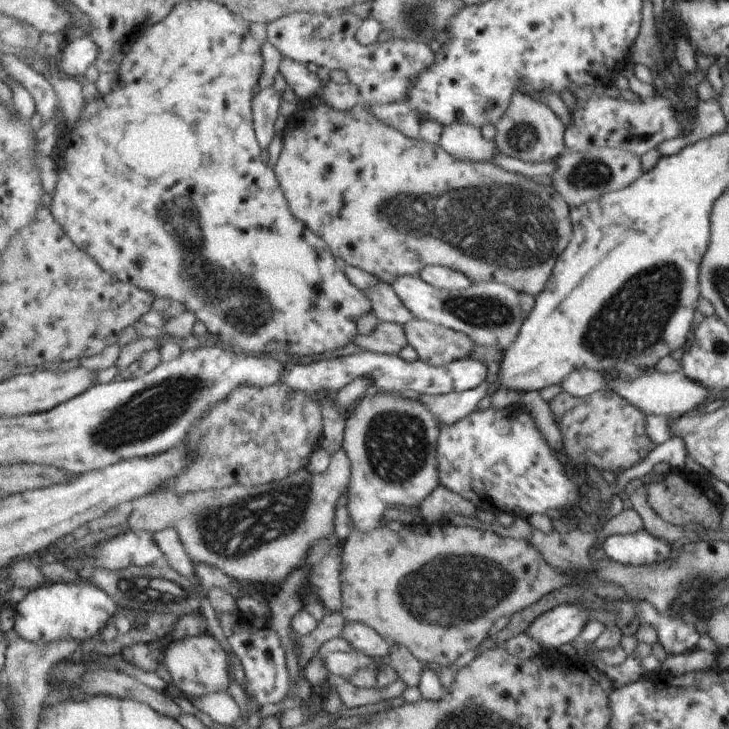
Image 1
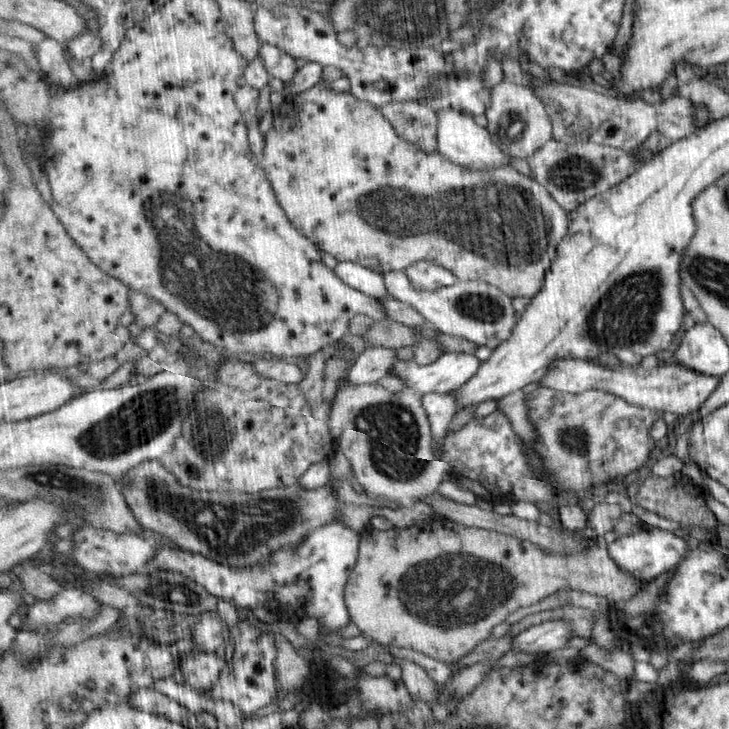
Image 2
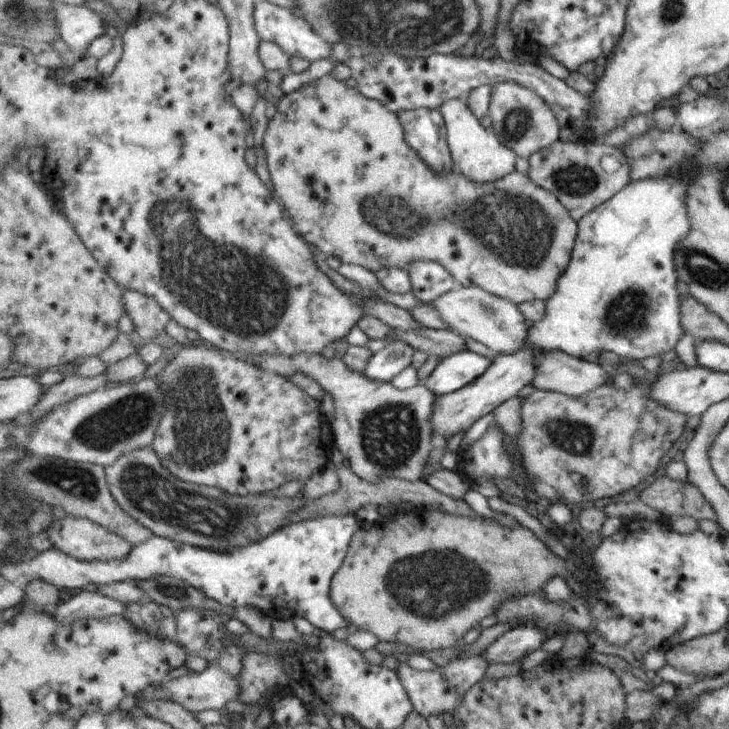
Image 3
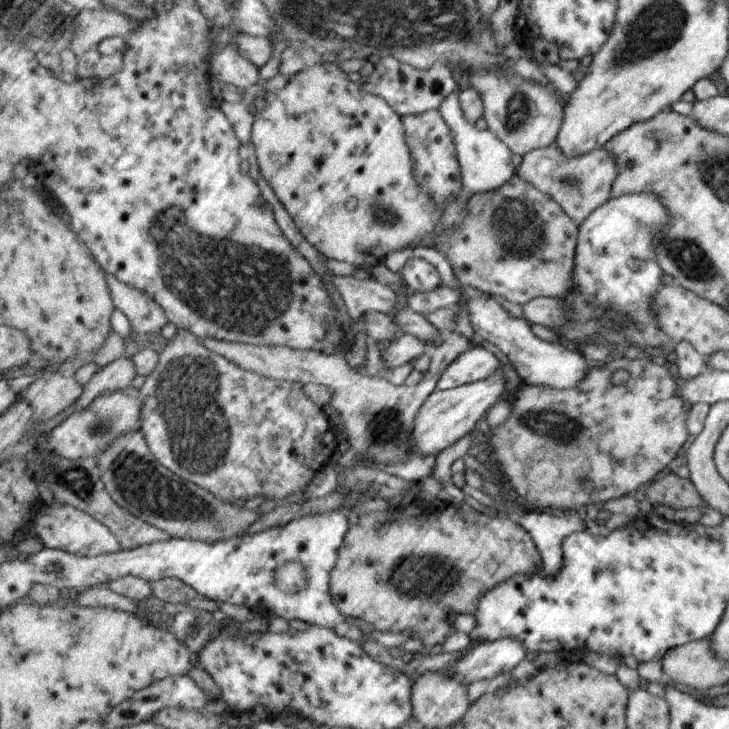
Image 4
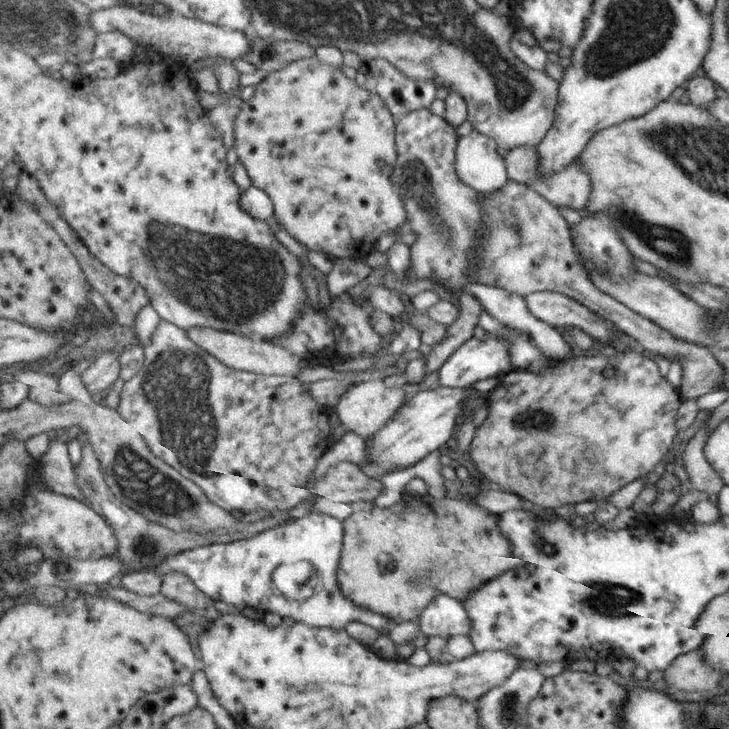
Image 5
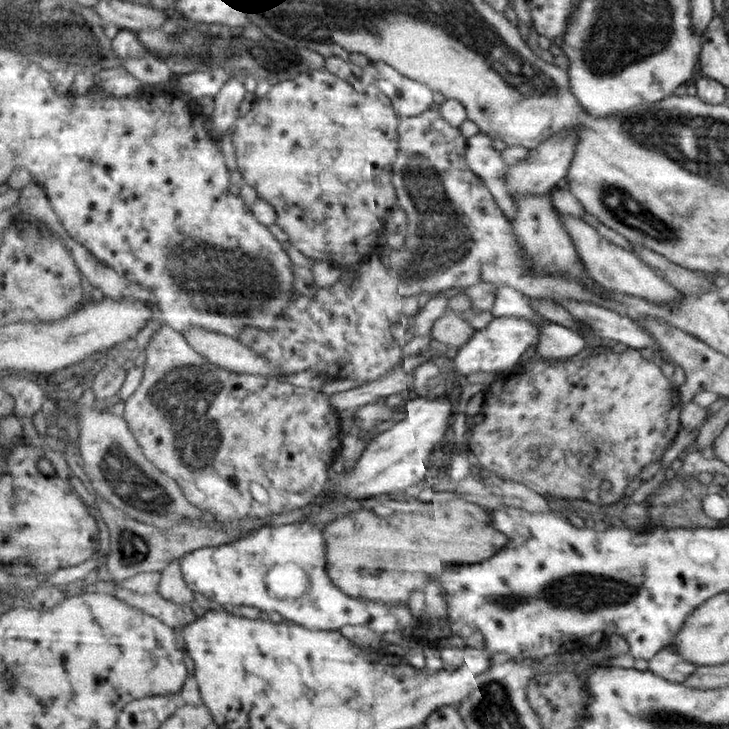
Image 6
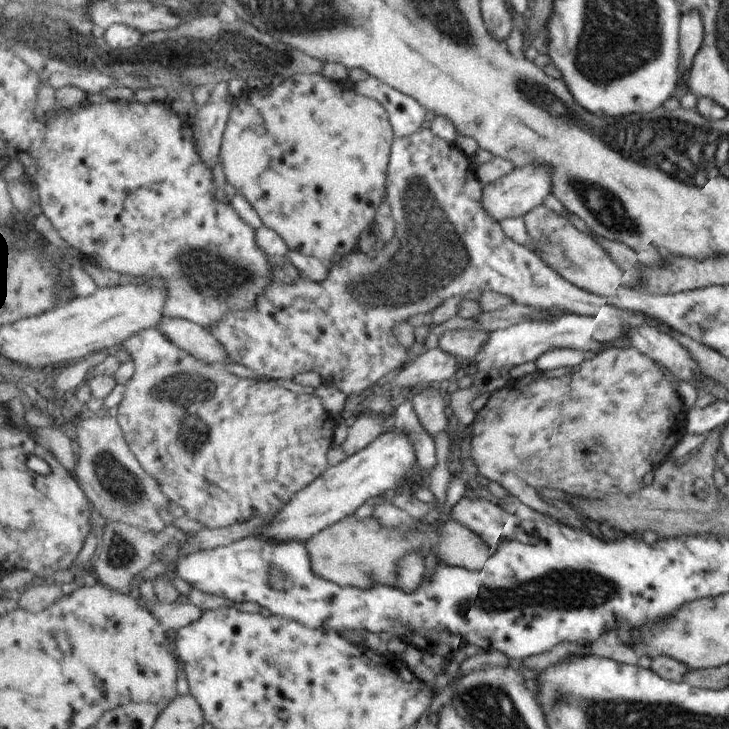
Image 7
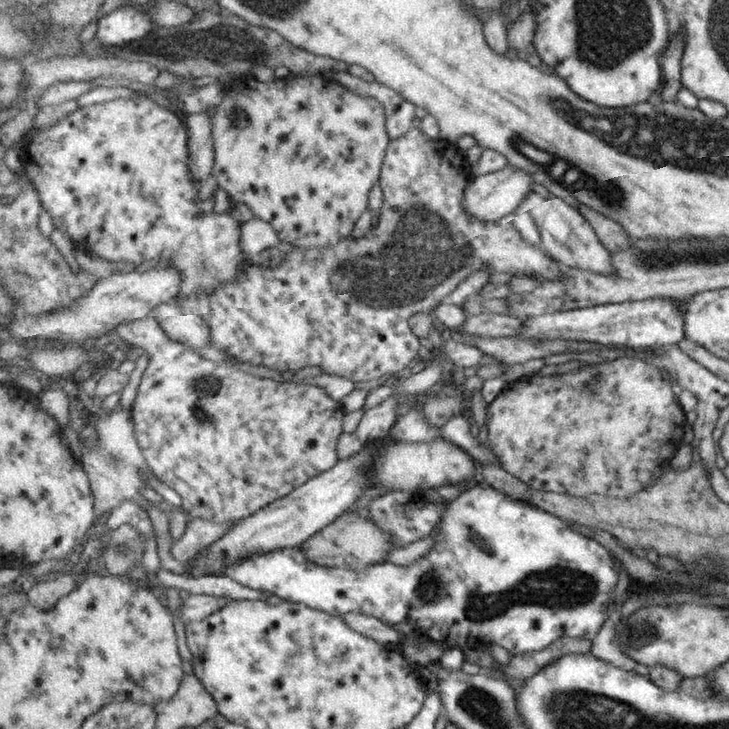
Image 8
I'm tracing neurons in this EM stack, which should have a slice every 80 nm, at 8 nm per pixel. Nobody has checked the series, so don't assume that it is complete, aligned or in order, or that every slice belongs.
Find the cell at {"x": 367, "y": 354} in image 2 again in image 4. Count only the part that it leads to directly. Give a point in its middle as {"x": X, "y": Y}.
{"x": 405, "y": 349}

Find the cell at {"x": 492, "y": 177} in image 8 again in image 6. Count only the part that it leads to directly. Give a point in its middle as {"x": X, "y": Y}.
{"x": 543, "y": 171}

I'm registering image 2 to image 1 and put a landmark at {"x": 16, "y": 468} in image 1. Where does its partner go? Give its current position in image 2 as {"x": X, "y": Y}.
{"x": 23, "y": 471}

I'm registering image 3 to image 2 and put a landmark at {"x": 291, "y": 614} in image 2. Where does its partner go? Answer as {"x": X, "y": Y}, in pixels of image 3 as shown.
{"x": 284, "y": 611}

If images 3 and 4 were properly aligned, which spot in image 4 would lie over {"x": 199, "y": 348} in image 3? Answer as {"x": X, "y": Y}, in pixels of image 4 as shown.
{"x": 199, "y": 348}

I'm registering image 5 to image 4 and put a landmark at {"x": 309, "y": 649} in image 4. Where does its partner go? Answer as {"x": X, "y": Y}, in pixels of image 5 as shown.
{"x": 317, "y": 652}

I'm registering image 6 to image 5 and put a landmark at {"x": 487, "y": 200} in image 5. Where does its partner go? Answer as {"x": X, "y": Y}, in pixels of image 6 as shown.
{"x": 493, "y": 197}

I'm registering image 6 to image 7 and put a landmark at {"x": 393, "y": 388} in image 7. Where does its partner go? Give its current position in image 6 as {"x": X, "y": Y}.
{"x": 399, "y": 387}

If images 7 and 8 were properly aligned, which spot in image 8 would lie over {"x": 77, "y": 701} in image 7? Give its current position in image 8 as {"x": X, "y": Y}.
{"x": 87, "y": 692}

